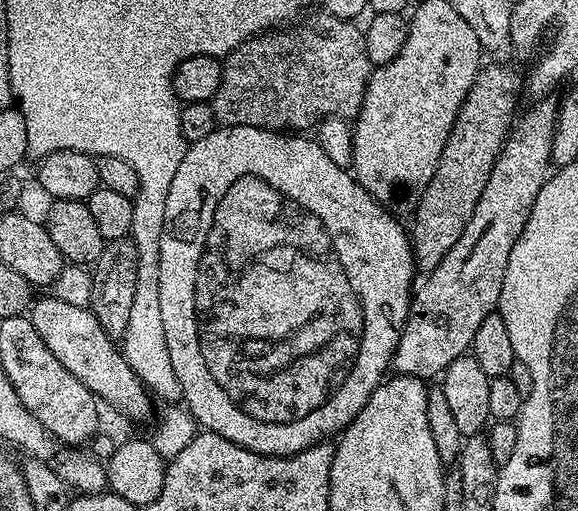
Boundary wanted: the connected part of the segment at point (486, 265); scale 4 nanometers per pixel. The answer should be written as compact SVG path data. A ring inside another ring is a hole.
M548 94L536 99L534 103L524 116L522 113L511 125L511 133L507 135L507 141L489 174L489 182L485 182L485 190L481 193L481 198L477 198L477 210L473 210L473 218L465 226L465 234L457 238L453 250L449 250L449 254L441 258L436 268L426 273L424 280L427 281L420 288L418 285L414 289L411 315L407 318L407 325L403 327L393 361L394 371L400 376L442 377L443 371L470 349L473 334L477 334L481 322L485 322L485 318L489 318L489 314L499 307L501 282L505 282L509 253L512 252L517 238L521 238L521 230L525 230L525 222L529 222L533 202L537 202L537 194L541 194L541 186L546 182L552 167L551 150L559 100Z

